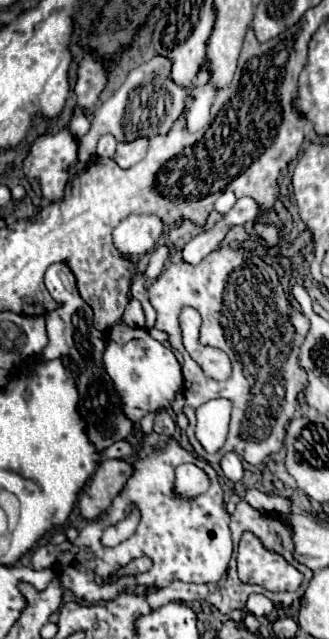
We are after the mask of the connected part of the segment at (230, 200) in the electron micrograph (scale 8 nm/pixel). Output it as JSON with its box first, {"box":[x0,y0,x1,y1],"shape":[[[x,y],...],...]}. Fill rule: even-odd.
{"box":[214,190,236,216],"shape":[[[226,190],[224,194],[220,194],[220,198],[216,200],[216,204],[214,204],[214,210],[216,212],[220,212],[222,216],[224,214],[228,214],[230,212],[230,208],[236,204],[236,196],[230,192],[230,190]]]}

